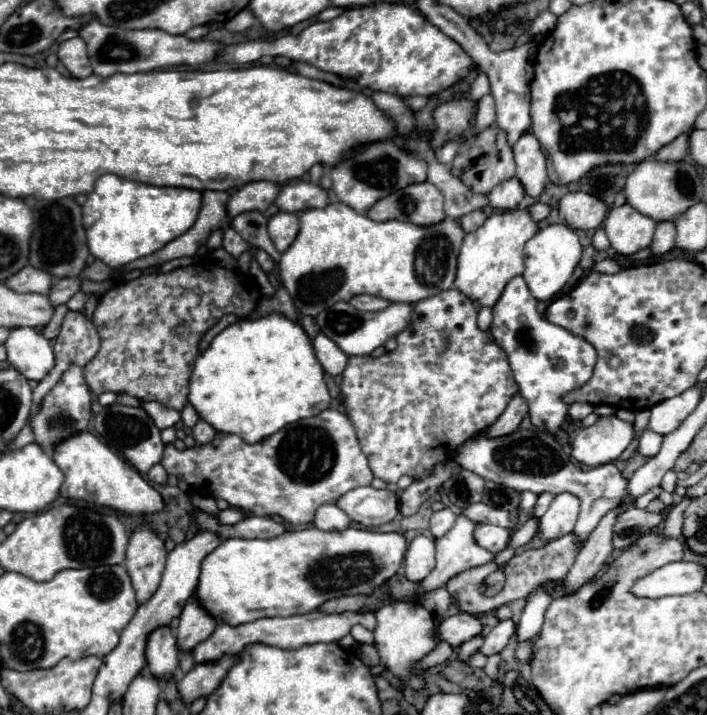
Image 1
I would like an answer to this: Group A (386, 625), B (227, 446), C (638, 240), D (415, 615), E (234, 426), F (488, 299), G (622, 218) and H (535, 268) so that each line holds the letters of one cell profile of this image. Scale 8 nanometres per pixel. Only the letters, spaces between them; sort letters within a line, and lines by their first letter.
A D
B
C G
E
F
H

